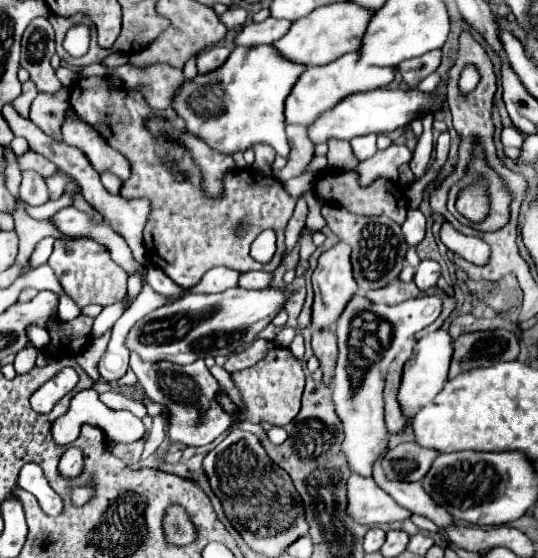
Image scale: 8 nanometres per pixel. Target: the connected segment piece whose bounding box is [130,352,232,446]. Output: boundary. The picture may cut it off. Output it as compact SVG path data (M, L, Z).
M132 352L130 368L138 376L138 382L142 384L146 396L152 402L160 402L170 408L168 438L172 442L180 442L184 446L204 446L228 430L232 418L214 400L218 392L218 382L206 368L204 360L196 360L196 364L186 364L186 366L170 364L166 360L150 364L142 360L136 352Z

